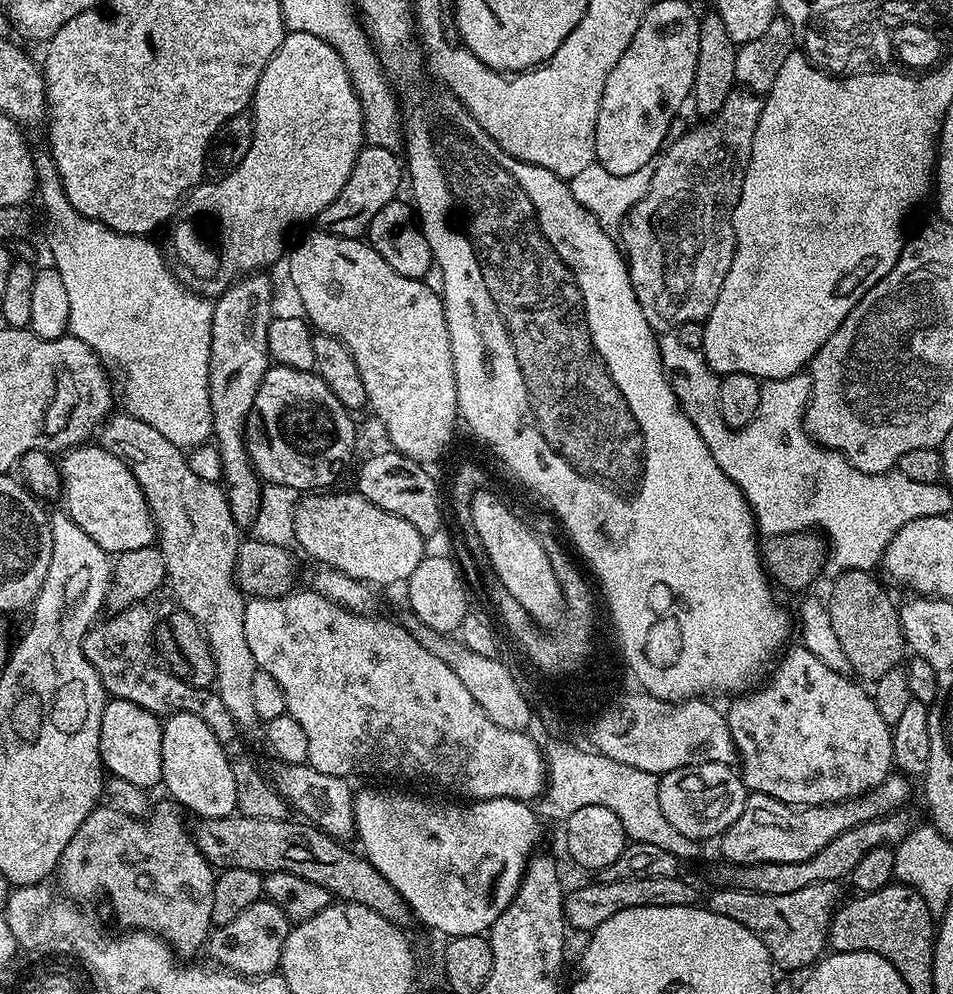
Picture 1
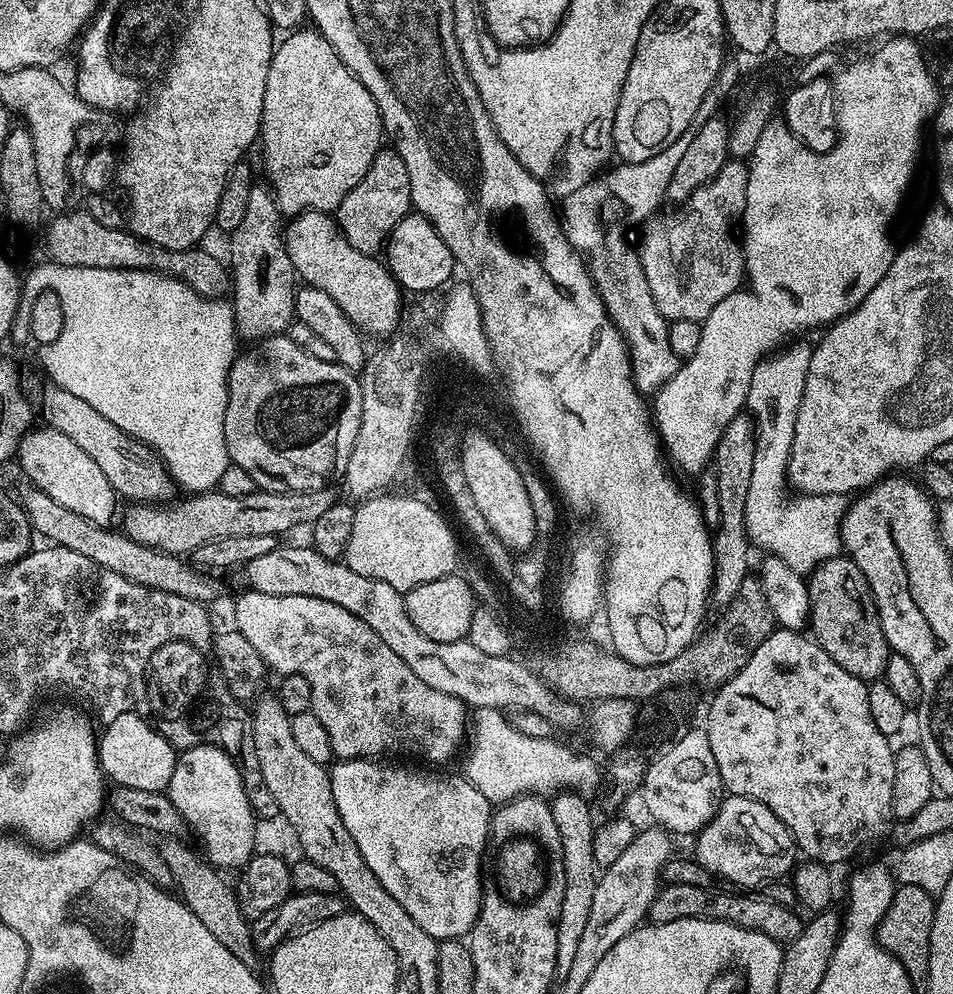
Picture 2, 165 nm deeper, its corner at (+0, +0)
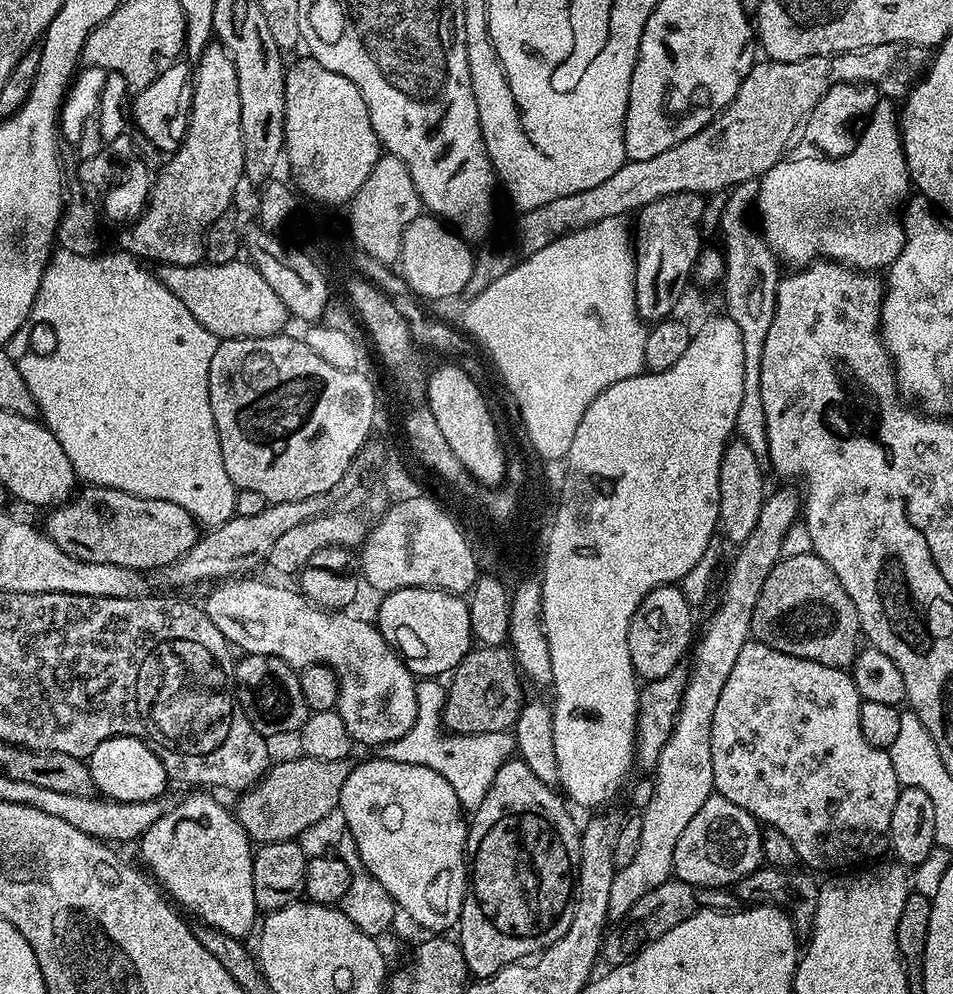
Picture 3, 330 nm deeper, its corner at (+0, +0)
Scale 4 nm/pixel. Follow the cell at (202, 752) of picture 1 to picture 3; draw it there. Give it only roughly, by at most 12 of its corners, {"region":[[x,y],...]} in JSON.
{"region":[[207,791],[138,847],[185,913],[237,938],[258,924],[253,841]]}

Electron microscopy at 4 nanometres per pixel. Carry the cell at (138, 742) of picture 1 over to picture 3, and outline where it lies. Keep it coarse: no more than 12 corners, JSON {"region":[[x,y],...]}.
{"region":[[111,736],[86,760],[109,800],[159,800],[170,781],[147,740]]}

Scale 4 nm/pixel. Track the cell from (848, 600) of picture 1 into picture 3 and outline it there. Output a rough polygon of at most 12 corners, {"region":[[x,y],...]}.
{"region":[[811,550],[772,567],[750,636],[845,670],[860,619]]}

